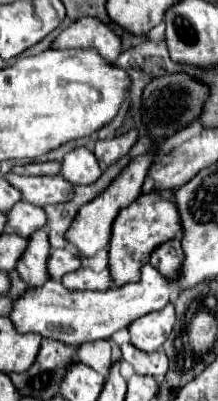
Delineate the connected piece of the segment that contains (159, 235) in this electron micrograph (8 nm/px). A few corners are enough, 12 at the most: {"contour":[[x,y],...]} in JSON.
{"contour":[[142,193],[112,223],[108,269],[136,281],[180,229],[176,205]]}

